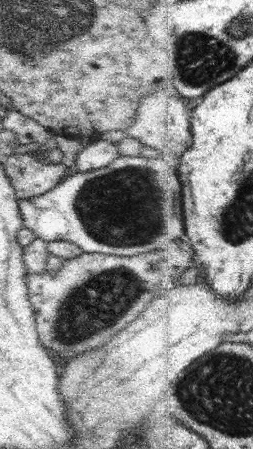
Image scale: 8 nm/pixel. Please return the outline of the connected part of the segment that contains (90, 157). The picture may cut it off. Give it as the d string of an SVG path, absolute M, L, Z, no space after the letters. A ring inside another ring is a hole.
M98 138L84 144L78 153L76 172L85 173L94 169L106 168L120 156L117 143Z

